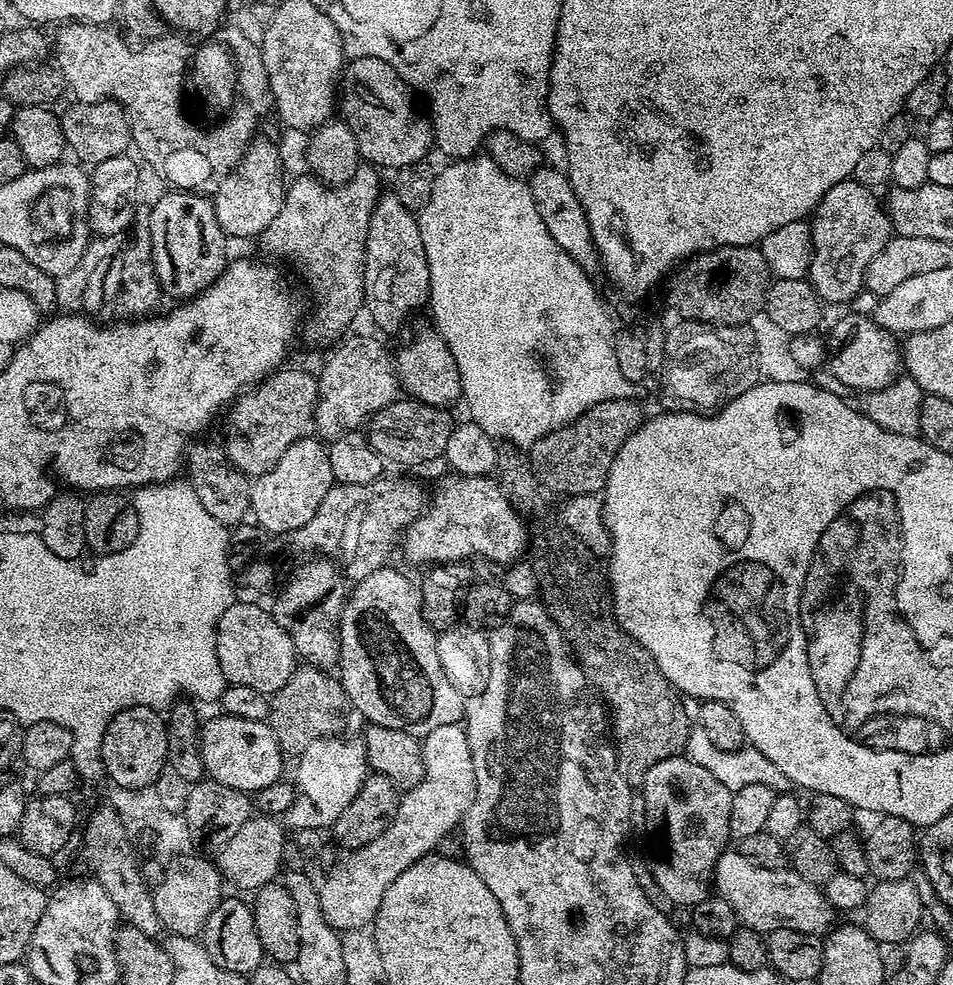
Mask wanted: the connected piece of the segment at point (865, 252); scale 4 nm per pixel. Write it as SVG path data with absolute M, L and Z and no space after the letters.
M849 178L826 190L815 206L810 217L812 261L806 279L825 305L844 304L862 292L866 266L894 235L885 205L876 196L873 189Z

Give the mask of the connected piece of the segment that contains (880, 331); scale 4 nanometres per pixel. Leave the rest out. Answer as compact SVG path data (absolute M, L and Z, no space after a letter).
M864 316L842 317L826 339L827 371L857 394L882 390L890 386L902 372L901 341L885 328L878 327L875 320Z

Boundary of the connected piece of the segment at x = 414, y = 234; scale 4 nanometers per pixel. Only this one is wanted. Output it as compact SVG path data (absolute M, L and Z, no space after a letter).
M390 190L377 195L376 203L368 218L368 233L364 239L364 308L366 314L384 332L398 331L406 316L422 309L428 302L429 270L426 266L424 247L421 244L420 221L417 213L407 208Z

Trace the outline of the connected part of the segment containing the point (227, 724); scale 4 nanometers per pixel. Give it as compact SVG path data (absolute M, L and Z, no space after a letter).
M217 714L213 720L203 721L199 737L207 779L222 782L222 786L234 786L234 790L258 794L266 786L277 784L285 775L286 757L280 751L272 727L263 720L250 722L250 718Z

